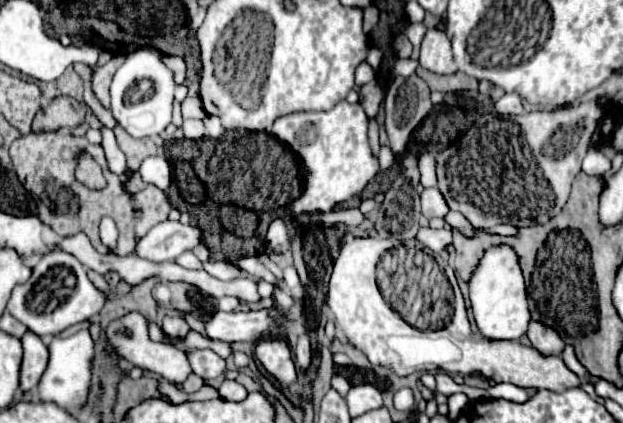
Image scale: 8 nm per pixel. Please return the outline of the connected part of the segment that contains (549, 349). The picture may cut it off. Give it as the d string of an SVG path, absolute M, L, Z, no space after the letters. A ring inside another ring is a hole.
M537 320L529 322L527 336L529 336L533 348L541 350L541 354L561 354L563 346L565 346L565 342L557 330L553 330L551 326L537 322Z

